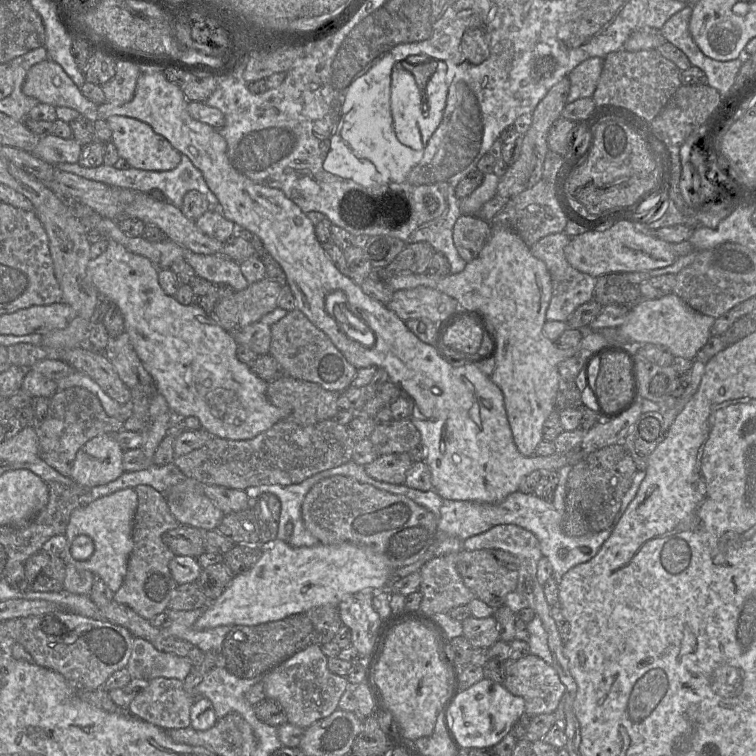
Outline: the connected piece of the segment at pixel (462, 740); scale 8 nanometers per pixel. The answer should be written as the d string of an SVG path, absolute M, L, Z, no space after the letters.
M484 678L459 691L449 714L451 729L461 748L492 749L511 733L515 723L525 715L525 702L522 697L511 694L502 684Z

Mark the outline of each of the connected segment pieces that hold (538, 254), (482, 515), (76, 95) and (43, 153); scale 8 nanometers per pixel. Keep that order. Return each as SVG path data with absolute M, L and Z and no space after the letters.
M564 232L549 234L530 247L532 255L546 265L550 274L552 294L546 311L546 320L566 322L568 317L582 304L593 299L596 278L574 269L564 256L564 248L570 237Z
M566 465L558 470L558 485L553 494L552 501L543 500L533 494L524 494L516 491L508 495L503 501L495 504L474 501L450 501L443 500L438 520L438 530L434 542L425 554L415 563L403 566L393 571L393 579L404 577L413 572L419 572L424 564L435 557L436 543L446 536L456 537L464 541L475 535L482 534L497 525L516 525L532 532L540 543L541 552L553 568L552 578L559 584L562 577L574 566L590 561L598 553L602 545L610 537L613 530L624 515L628 505L634 499L641 482L645 477L645 471L637 471L633 482L625 493L619 512L612 525L600 533L588 532L581 537L568 537L563 534L560 526L564 510L567 492L568 475L573 466Z
M49 58L30 68L22 92L40 103L69 107L83 116L94 116L98 108L82 94L63 68Z
M52 134L41 138L32 153L41 160L52 164L77 163L82 145L74 138L63 139Z

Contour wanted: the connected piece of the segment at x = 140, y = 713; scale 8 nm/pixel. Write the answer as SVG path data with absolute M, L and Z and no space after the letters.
M159 677L149 680L148 686L133 699L125 712L164 730L183 729L191 725L193 702L184 690L183 681Z

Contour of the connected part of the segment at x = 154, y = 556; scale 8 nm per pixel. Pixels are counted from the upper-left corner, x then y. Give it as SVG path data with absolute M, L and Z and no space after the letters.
M148 485L134 488L138 496L138 506L133 523L133 550L127 573L113 600L134 610L141 617L152 620L168 609L169 602L178 587L170 571L170 561L174 553L163 542L163 534L176 528L179 523L171 514L166 495Z

